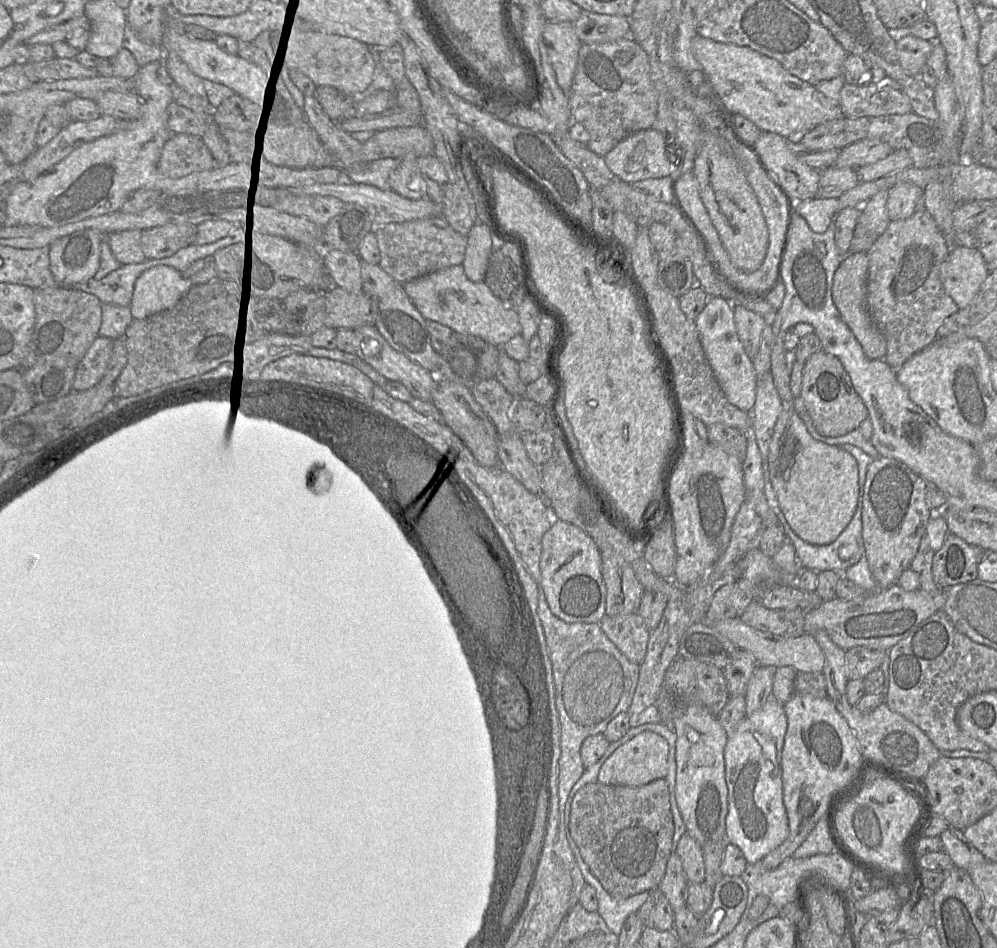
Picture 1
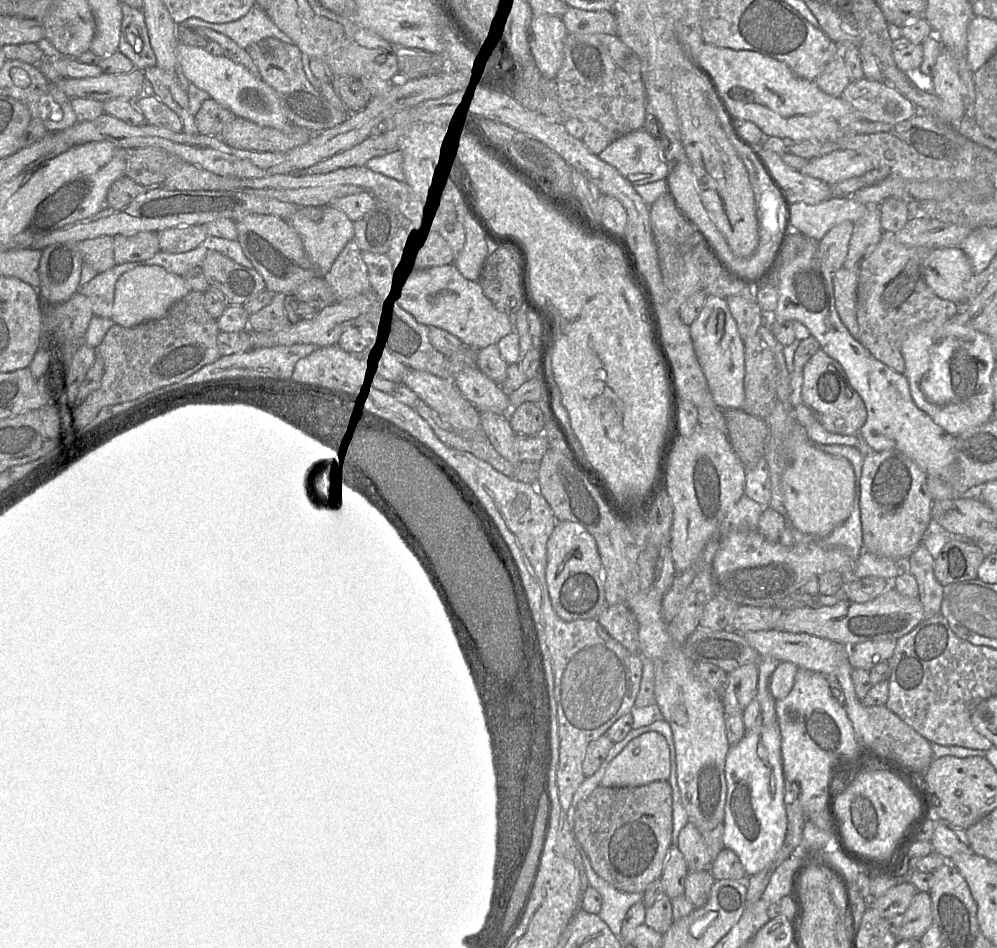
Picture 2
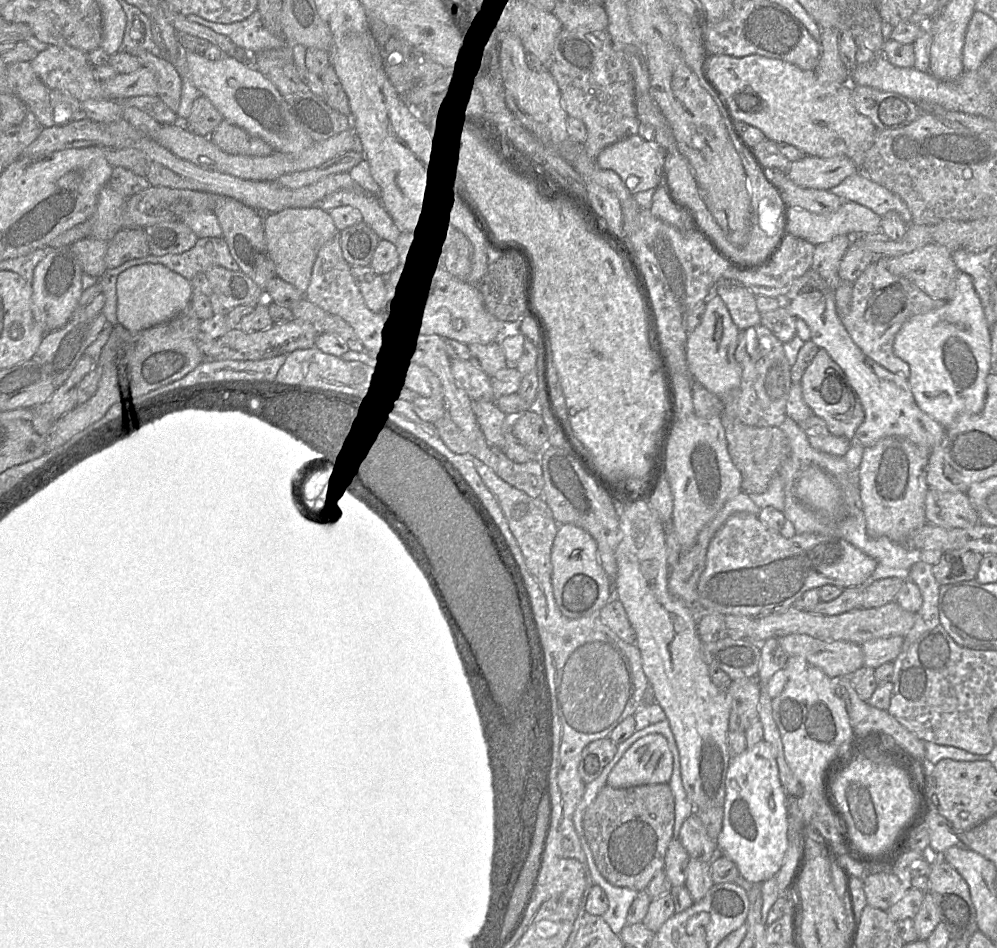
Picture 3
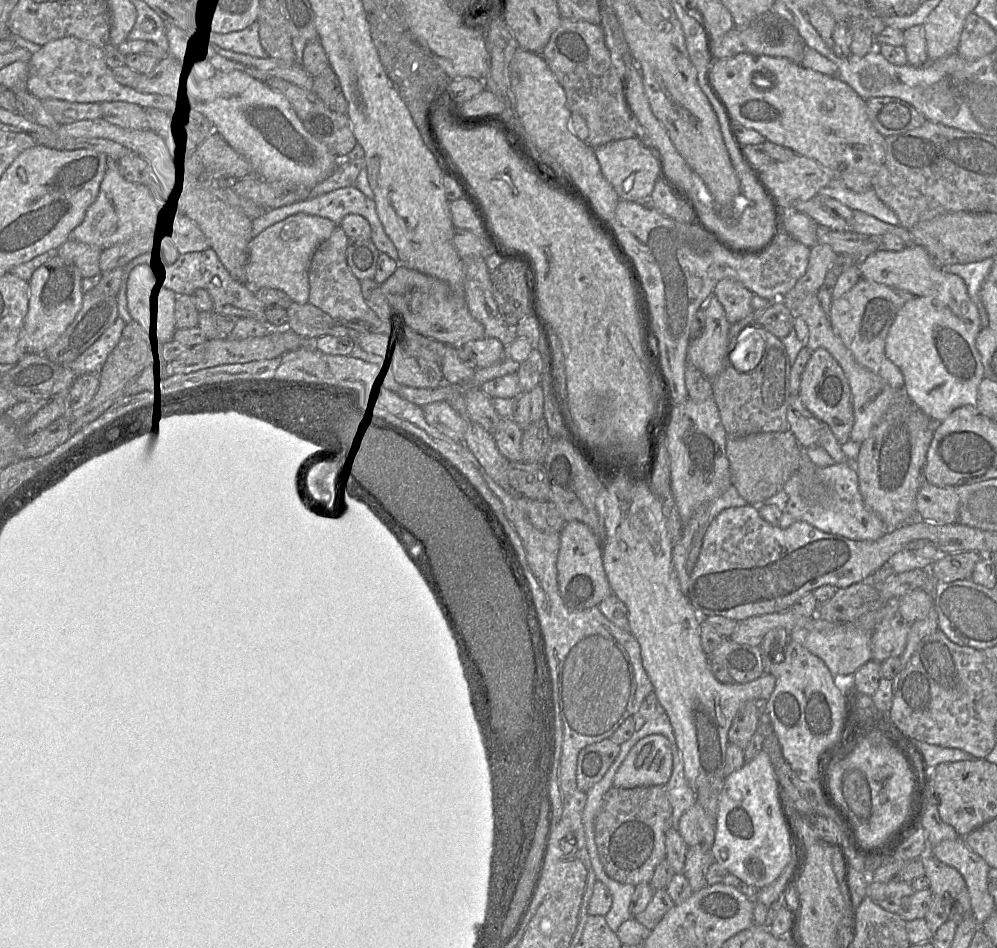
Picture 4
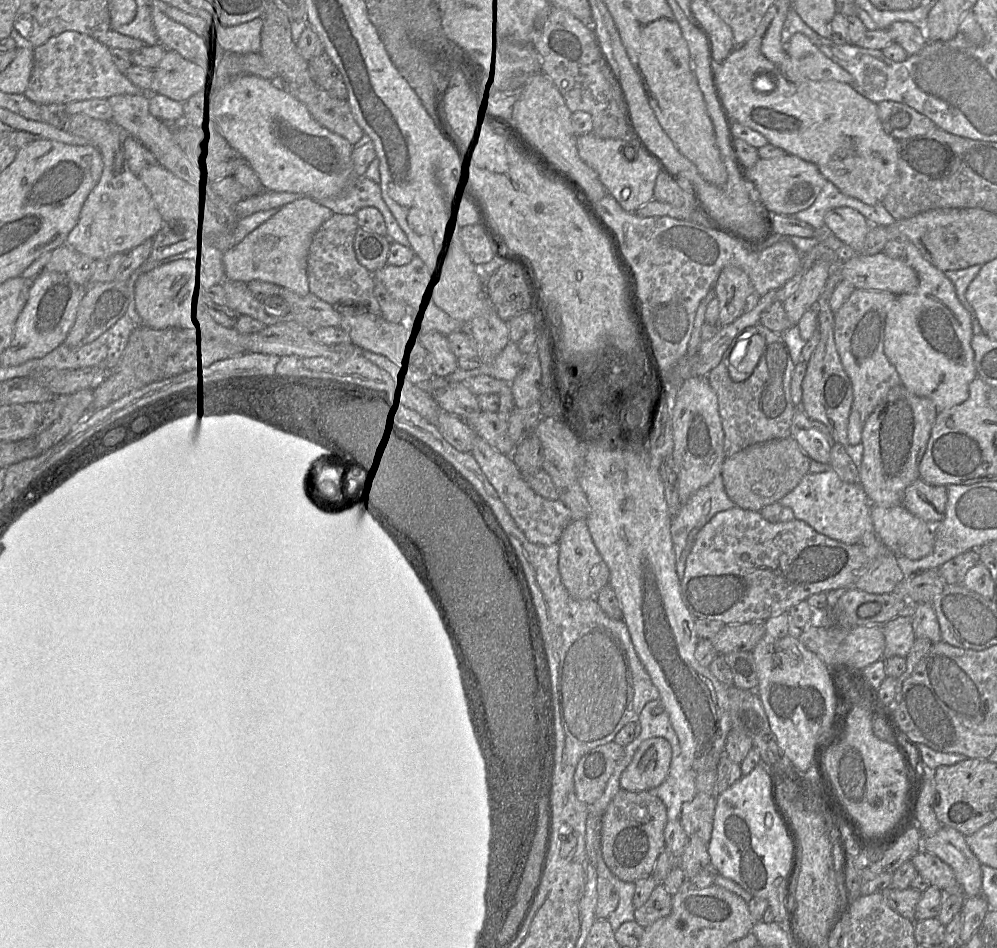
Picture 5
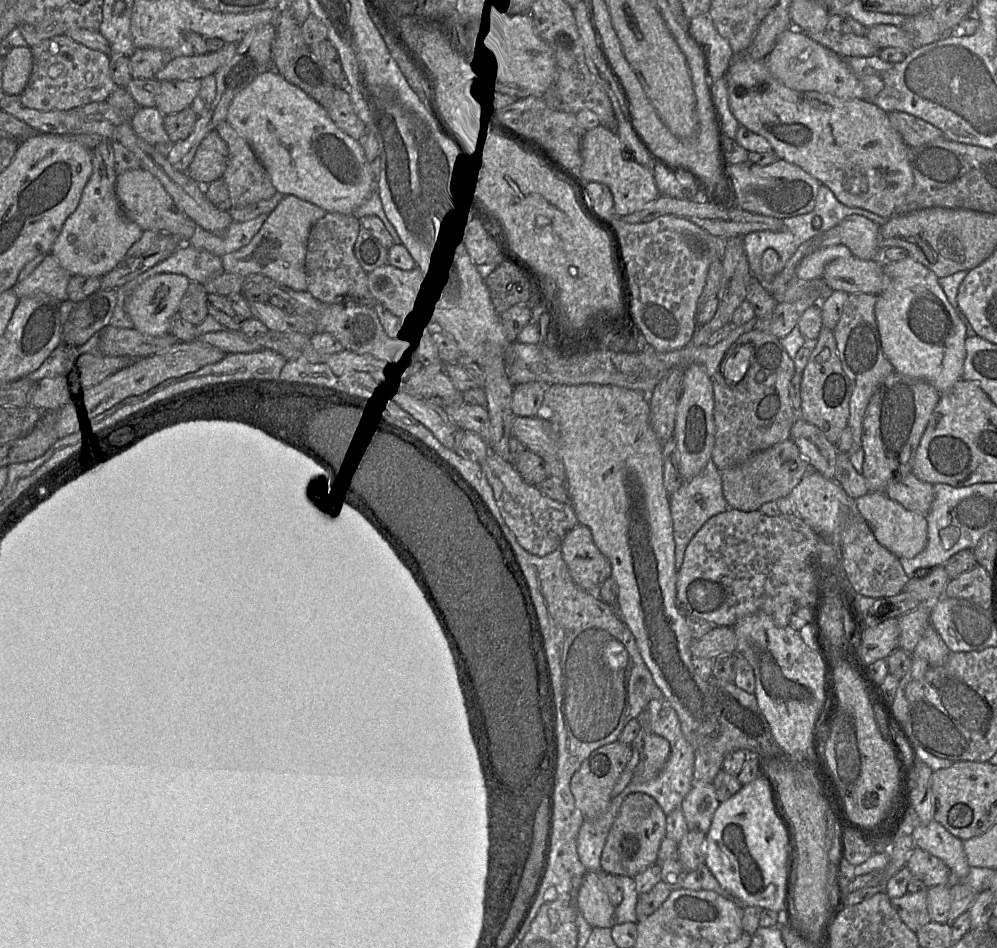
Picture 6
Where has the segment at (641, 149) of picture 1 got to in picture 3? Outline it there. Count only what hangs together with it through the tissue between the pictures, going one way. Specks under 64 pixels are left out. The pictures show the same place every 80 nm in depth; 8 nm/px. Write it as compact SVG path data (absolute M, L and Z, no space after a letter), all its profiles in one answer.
M633 134L601 151L596 157L596 162L600 168L618 174L629 192L635 195L648 189L656 189L663 183L666 167L660 159L660 153L660 149L652 141L640 134Z

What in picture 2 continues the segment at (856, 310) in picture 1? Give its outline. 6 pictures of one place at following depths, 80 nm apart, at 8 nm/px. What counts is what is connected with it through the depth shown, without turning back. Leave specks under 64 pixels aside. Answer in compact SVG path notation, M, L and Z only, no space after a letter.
M841 267L833 276L835 307L843 324L858 340L859 325L856 315L859 271Z

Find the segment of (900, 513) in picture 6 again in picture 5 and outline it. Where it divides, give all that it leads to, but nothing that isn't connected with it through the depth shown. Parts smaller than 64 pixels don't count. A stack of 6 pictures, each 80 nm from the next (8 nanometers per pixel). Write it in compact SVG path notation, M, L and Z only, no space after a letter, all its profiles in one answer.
M871 505L870 515L875 534L896 556L917 560L932 553L933 524L913 515L903 505Z

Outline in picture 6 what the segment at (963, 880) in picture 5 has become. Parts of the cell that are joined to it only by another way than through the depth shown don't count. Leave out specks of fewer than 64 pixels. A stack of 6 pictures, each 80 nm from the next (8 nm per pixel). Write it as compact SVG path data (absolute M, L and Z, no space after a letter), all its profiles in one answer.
M935 820L918 825L911 831L915 846L941 859L956 878L965 878L970 866L967 862L963 841L953 836Z

